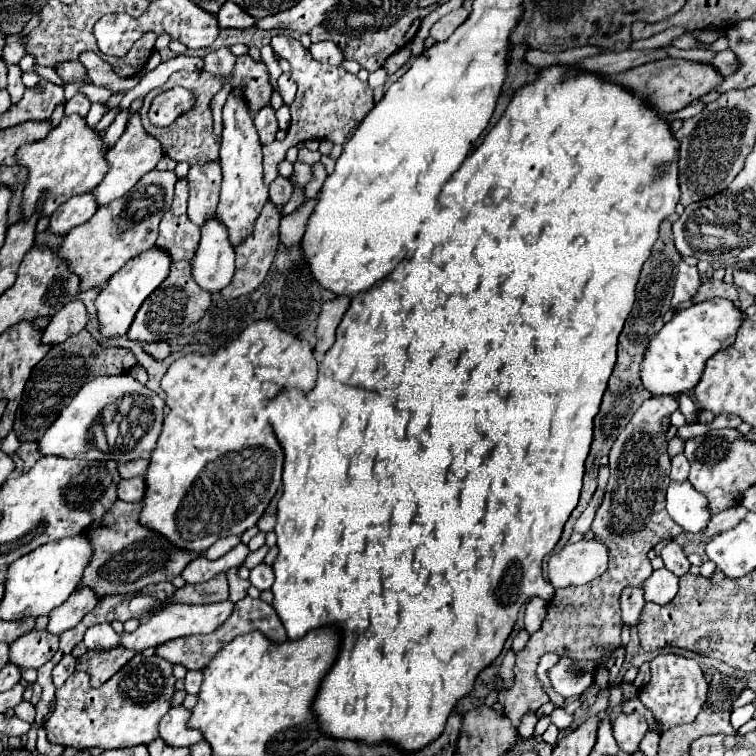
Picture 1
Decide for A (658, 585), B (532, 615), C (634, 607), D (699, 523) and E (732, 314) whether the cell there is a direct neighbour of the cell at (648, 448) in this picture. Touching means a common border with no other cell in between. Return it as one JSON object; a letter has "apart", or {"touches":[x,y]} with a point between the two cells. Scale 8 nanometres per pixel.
{"A":{"touches":[647,580]},"B":{"touches":[542,620]},"C":{"touches":[620,599]},"D":{"touches":[668,511]},"E":{"touches":[665,394]}}

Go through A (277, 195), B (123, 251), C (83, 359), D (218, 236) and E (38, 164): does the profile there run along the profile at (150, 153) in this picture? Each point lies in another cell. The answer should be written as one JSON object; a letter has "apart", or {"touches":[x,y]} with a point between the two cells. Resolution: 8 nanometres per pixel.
{"A":"apart","B":{"touches":[129,190]},"C":"apart","D":"apart","E":{"touches":[105,172]}}

